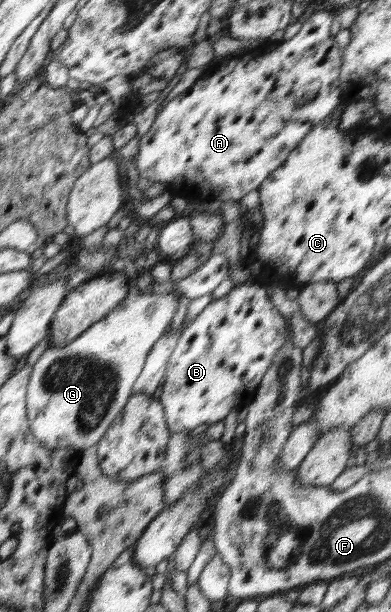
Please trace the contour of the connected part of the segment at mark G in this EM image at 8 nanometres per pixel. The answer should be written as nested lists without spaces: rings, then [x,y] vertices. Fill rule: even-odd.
[[[130,287],[128,295],[106,317],[90,325],[68,345],[47,348],[33,365],[27,385],[26,409],[33,436],[46,447],[76,449],[81,454],[97,444],[109,425],[124,409],[130,396],[135,393],[134,382],[140,375],[150,348],[170,330],[170,323],[179,307],[177,291],[169,293],[140,293]]]

